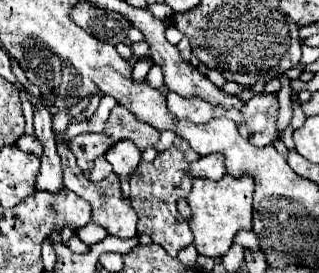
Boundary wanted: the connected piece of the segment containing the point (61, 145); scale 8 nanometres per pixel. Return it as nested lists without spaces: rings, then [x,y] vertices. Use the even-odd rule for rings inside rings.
[[[56,133],[56,145],[58,145],[58,155],[62,157],[62,169],[64,169],[64,187],[68,191],[74,191],[78,197],[86,199],[92,205],[92,221],[100,227],[104,227],[108,231],[108,235],[120,237],[120,239],[130,239],[136,237],[136,223],[138,223],[138,215],[132,209],[132,205],[120,195],[120,181],[114,175],[108,175],[104,181],[100,183],[92,183],[88,179],[84,179],[84,175],[80,173],[74,153],[68,149],[68,139],[66,133]]]

